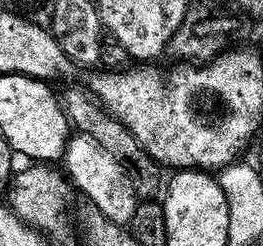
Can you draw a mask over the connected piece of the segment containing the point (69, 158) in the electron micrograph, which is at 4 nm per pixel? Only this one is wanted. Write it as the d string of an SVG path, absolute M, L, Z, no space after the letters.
M74 133L65 145L64 162L64 173L75 187L76 193L78 190L82 194L80 197L84 201L95 204L95 208L99 208L99 212L103 212L107 220L123 227L130 225L132 217L135 216L139 195L131 180L127 180L123 164L119 164L119 160L115 160L115 156L107 152L107 148L102 148L97 141L91 140L91 136Z

